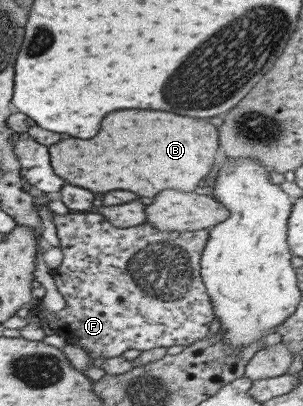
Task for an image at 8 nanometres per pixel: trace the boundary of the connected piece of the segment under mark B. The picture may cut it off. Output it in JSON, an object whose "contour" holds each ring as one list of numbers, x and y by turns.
{"contour":[[120,110,114,114,106,114,100,124,100,130,90,140,66,138,58,144,48,147,49,164,54,174,66,180,72,186,86,188,94,194,110,192,110,190,128,190,136,196,154,196,164,188,176,190,194,190,196,184,210,172,214,164,214,154,218,148,216,128,198,118,184,118,170,112,156,110]]}

